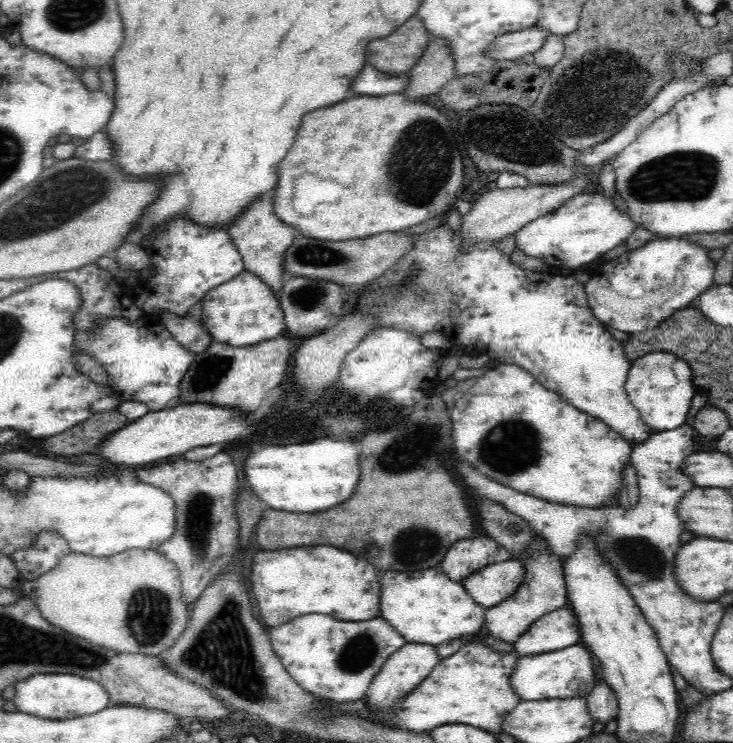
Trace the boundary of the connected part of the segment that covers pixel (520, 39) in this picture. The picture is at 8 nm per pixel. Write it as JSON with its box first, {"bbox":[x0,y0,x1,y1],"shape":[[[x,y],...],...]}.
{"bbox":[482,28,550,60],"shape":[[[524,28],[520,32],[512,32],[508,36],[498,36],[492,44],[488,44],[482,52],[484,60],[522,60],[522,56],[532,54],[542,48],[544,40],[550,32],[542,32],[542,28]]]}

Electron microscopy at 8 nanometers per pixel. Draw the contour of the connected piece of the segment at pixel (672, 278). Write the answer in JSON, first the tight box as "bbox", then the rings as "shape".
{"bbox":[586,238,716,332],"shape":[[[686,238],[652,240],[634,252],[626,252],[606,264],[598,264],[598,268],[600,270],[590,270],[592,278],[586,282],[588,306],[600,322],[622,332],[640,332],[656,328],[658,322],[668,318],[672,312],[694,304],[700,296],[704,296],[704,292],[708,292],[708,288],[712,288],[716,272],[716,264],[710,258],[710,250],[688,242]]]}

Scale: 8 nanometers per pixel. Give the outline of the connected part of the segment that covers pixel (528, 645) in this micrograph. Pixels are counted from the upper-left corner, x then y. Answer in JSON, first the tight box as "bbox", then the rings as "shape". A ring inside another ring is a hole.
{"bbox":[516,606,580,656],"shape":[[[570,606],[558,608],[550,614],[544,614],[536,620],[518,640],[516,652],[518,656],[536,656],[546,652],[558,652],[570,646],[580,644],[580,628],[578,618]]]}

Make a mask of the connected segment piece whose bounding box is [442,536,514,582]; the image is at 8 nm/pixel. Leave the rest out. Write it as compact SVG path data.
M476 536L472 540L456 542L442 562L442 568L448 578L454 582L462 582L466 576L486 568L490 564L512 560L512 552L508 552L502 544L488 536Z

